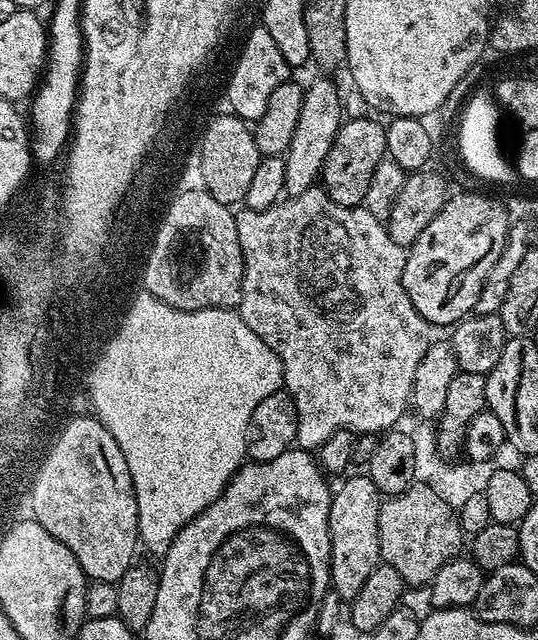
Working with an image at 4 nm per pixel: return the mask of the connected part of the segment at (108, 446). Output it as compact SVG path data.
M69 417L65 427L67 434L59 438L59 446L51 449L51 458L43 465L43 474L39 474L35 482L35 504L29 508L34 521L49 532L77 560L92 582L118 583L127 570L132 569L135 558L135 546L140 545L137 528L137 496L133 492L133 480L129 476L129 464L125 464L125 456L121 456L121 448L117 448L117 440L103 427L97 419L91 417Z

